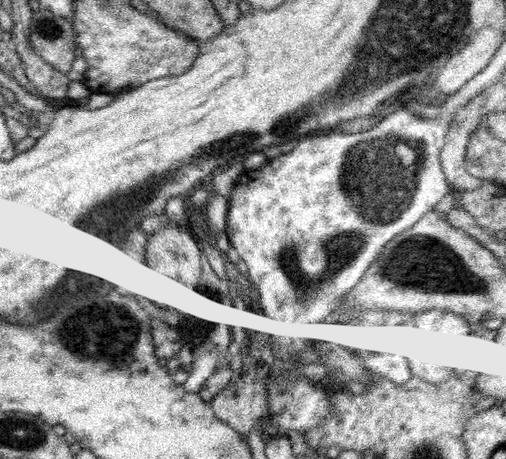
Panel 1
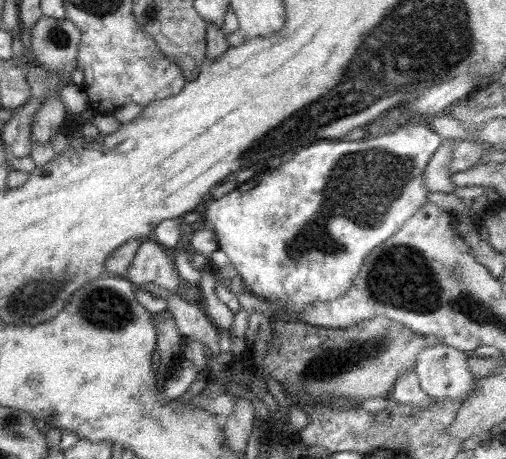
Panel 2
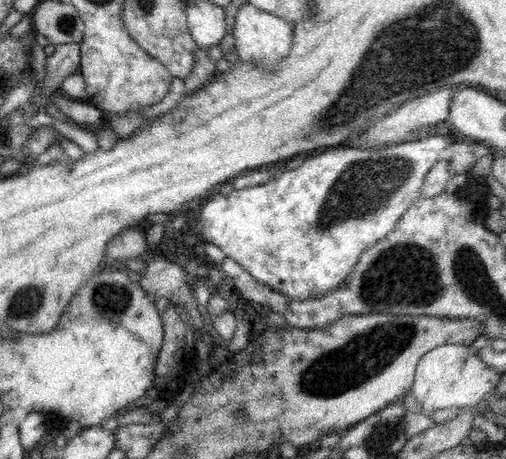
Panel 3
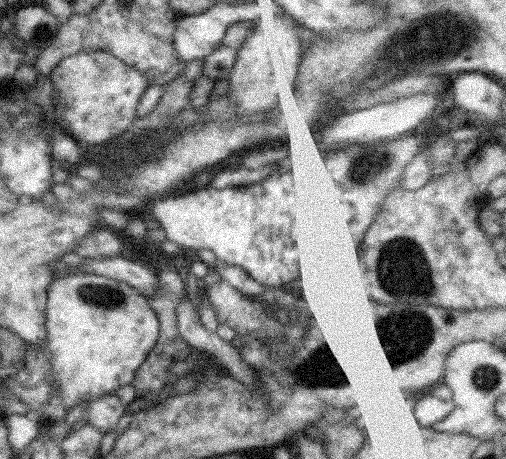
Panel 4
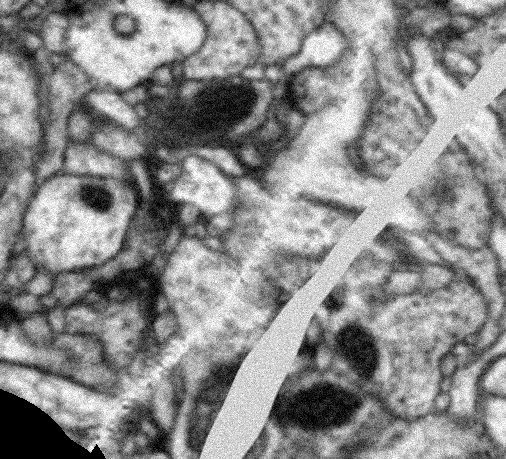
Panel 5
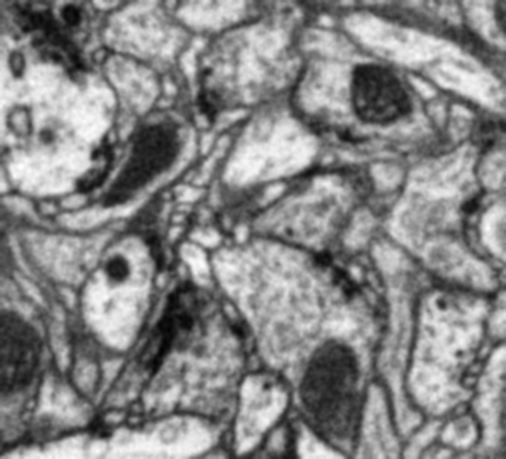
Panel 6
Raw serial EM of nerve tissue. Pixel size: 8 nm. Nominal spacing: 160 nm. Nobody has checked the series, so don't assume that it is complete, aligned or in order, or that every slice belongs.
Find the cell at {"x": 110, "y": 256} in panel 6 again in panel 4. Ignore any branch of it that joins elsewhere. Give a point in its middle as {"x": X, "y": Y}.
{"x": 100, "y": 326}

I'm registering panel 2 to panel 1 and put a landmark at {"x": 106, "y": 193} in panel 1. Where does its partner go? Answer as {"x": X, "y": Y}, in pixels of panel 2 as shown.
{"x": 107, "y": 221}

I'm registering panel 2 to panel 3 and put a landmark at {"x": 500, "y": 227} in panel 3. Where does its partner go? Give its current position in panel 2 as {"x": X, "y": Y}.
{"x": 485, "y": 230}

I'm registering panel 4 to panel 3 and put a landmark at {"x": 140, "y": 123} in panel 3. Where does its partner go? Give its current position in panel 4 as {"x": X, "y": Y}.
{"x": 116, "y": 135}

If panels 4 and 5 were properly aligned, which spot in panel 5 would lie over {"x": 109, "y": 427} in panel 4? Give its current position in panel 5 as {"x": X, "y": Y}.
{"x": 16, "y": 314}

